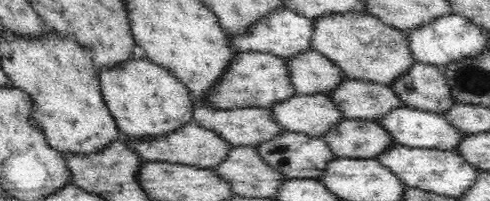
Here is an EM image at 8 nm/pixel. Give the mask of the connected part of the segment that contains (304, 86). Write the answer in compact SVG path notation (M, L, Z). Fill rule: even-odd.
M307 50L285 59L297 95L325 94L347 77L318 51Z

